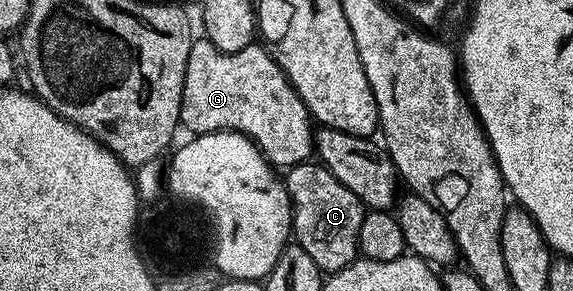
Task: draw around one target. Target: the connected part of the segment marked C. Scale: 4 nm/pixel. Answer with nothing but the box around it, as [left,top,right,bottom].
[284,162,364,274]

